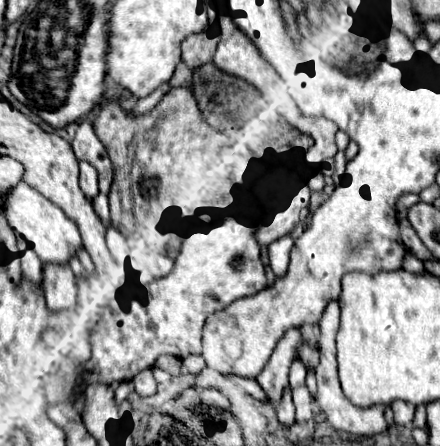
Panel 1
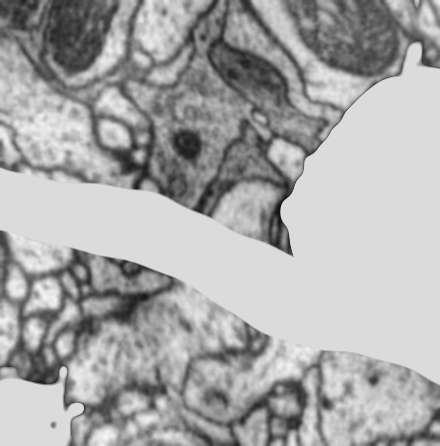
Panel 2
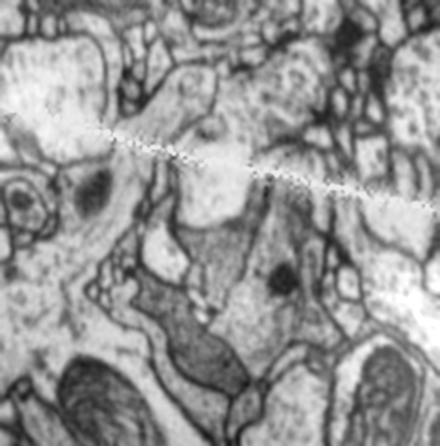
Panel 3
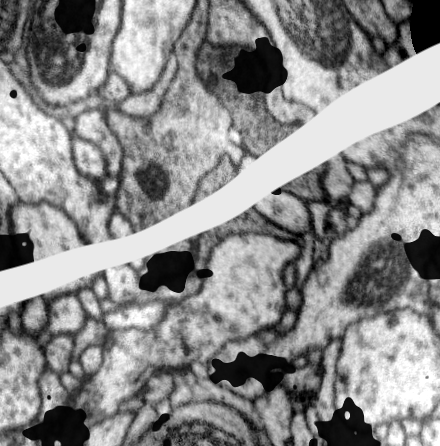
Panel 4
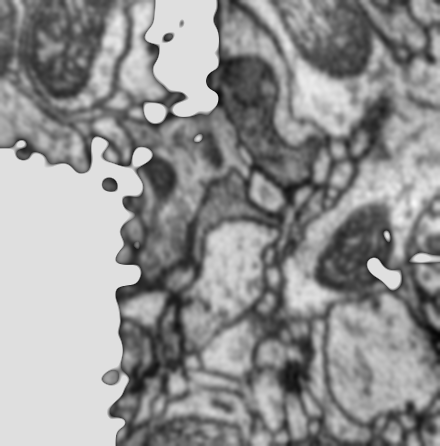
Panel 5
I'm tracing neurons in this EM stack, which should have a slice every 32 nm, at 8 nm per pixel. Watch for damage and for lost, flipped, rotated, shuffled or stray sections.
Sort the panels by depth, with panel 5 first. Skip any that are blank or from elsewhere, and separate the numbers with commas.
5, 4, 2, 3, 1

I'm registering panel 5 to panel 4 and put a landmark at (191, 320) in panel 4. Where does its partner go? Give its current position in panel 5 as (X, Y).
(186, 313)

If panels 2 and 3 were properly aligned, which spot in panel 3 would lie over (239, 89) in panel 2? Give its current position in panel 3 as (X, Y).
(216, 346)

